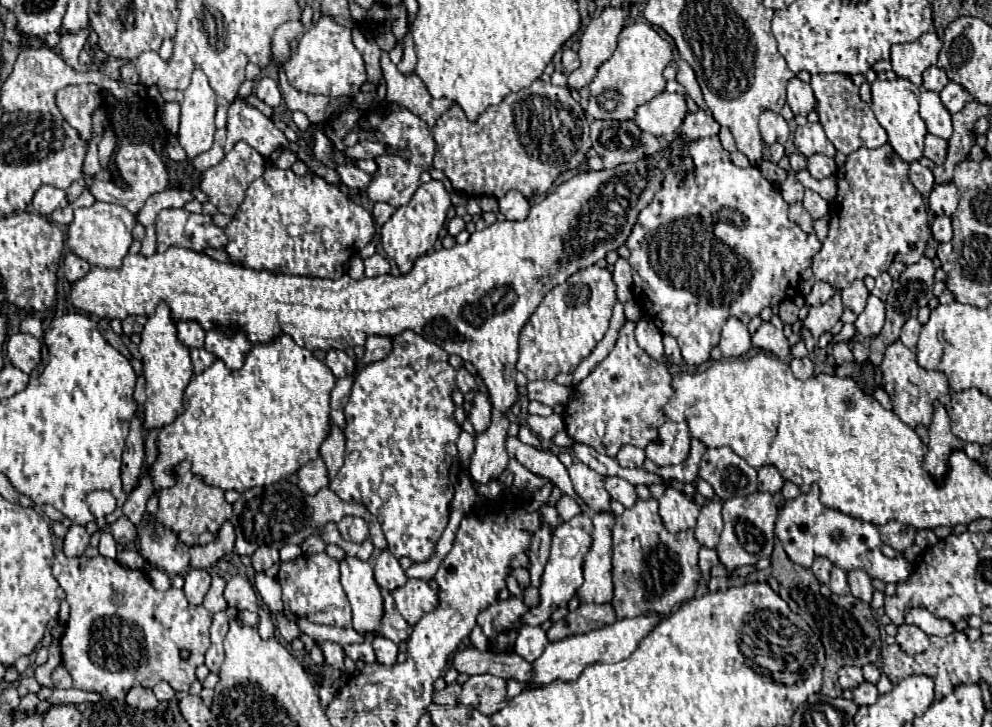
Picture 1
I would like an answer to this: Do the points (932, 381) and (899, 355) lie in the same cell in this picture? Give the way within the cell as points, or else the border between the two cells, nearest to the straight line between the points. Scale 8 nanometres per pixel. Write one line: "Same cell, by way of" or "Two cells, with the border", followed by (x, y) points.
Same cell, by way of (910, 371)

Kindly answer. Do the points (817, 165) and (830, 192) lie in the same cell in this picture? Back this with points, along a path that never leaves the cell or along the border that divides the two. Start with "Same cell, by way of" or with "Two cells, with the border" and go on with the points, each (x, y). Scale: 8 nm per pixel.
Two cells, with the border (807, 169), (807, 171), (812, 175), (812, 178), (815, 178), (816, 180), (824, 180), (824, 178), (828, 178), (828, 176), (836, 175)

